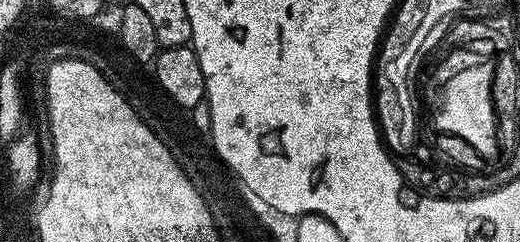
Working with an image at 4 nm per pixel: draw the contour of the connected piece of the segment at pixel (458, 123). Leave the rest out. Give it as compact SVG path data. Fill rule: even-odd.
M459 53L442 58L438 64L435 77L439 80L439 106L435 109L434 128L465 139L485 159L500 156L499 131L495 127L495 108L491 102L494 60L482 53Z

